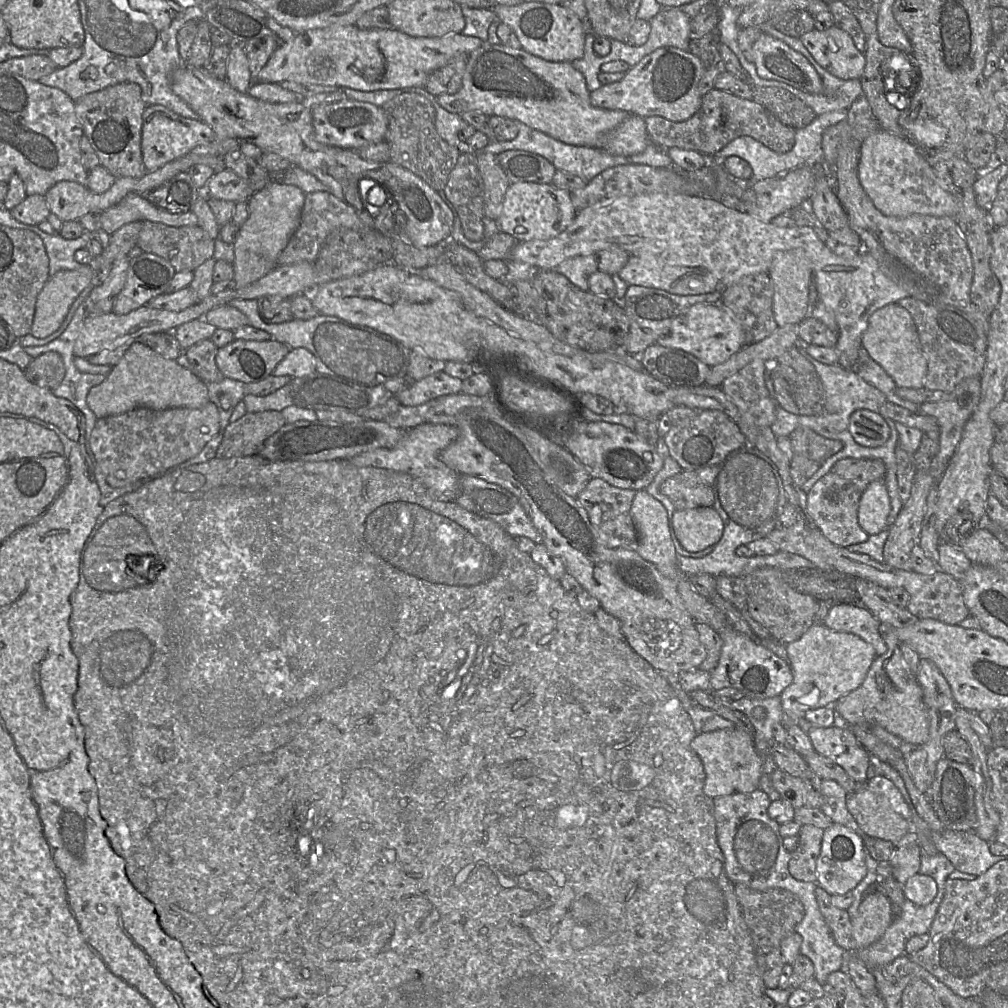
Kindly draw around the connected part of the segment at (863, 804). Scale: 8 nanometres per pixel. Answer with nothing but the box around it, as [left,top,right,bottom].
[846,785,911,844]

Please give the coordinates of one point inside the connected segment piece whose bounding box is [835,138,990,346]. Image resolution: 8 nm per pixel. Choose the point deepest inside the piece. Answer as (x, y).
(926, 256)

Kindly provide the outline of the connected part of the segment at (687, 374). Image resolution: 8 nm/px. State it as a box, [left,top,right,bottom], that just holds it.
[642,343,711,387]

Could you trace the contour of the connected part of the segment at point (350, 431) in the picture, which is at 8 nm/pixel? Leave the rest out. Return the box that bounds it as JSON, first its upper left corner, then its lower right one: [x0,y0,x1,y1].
[259,420,406,461]

